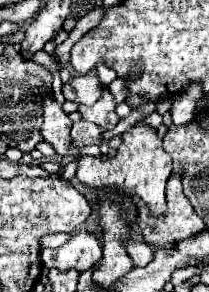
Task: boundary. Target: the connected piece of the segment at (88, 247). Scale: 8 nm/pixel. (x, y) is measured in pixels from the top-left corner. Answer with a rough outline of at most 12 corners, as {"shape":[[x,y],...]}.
{"shape":[[79,232],[57,250],[45,248],[45,268],[83,272],[101,260],[97,236]]}

